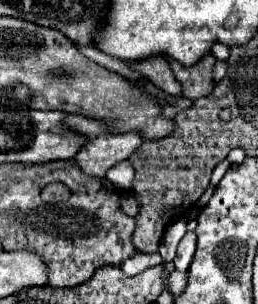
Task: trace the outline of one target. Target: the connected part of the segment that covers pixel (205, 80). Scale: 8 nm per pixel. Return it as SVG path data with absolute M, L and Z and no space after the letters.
M207 54L203 56L195 66L183 68L179 62L171 60L171 70L175 78L183 86L183 96L185 98L199 98L199 96L209 96L211 88L215 88L215 80L211 80L211 68L215 66L215 56Z

